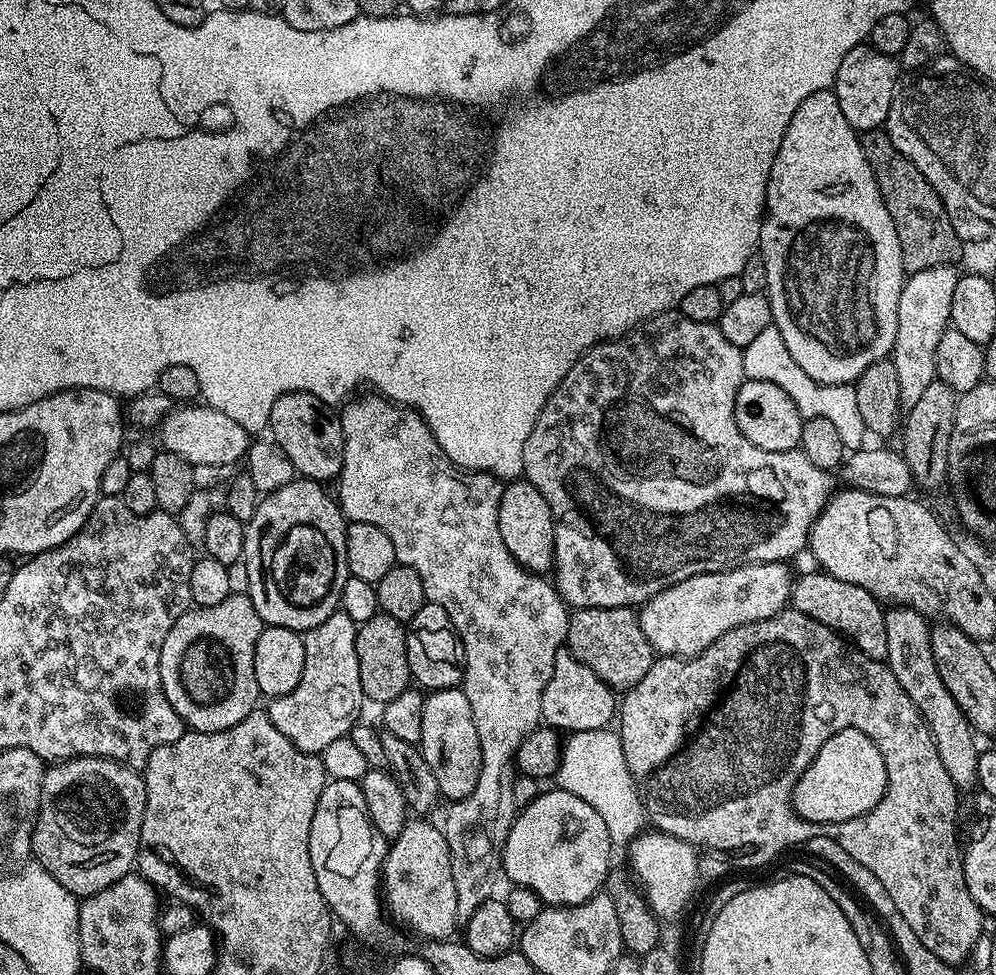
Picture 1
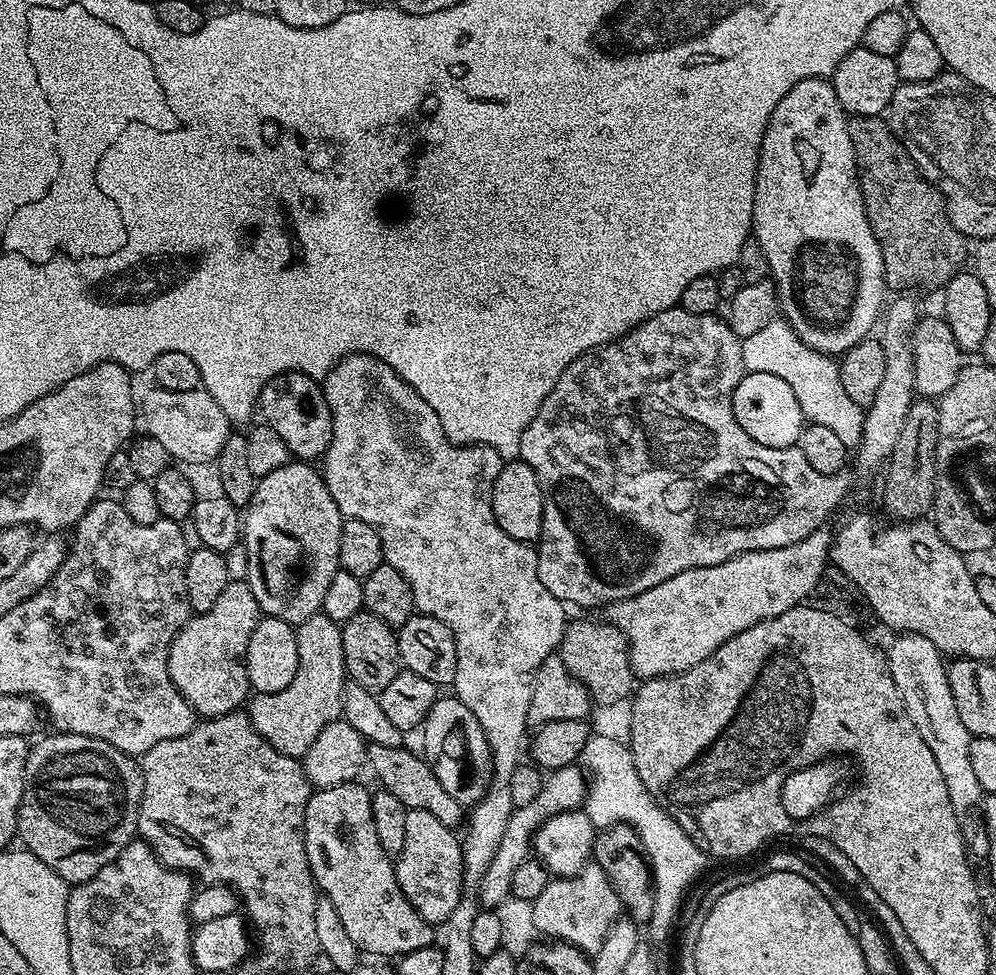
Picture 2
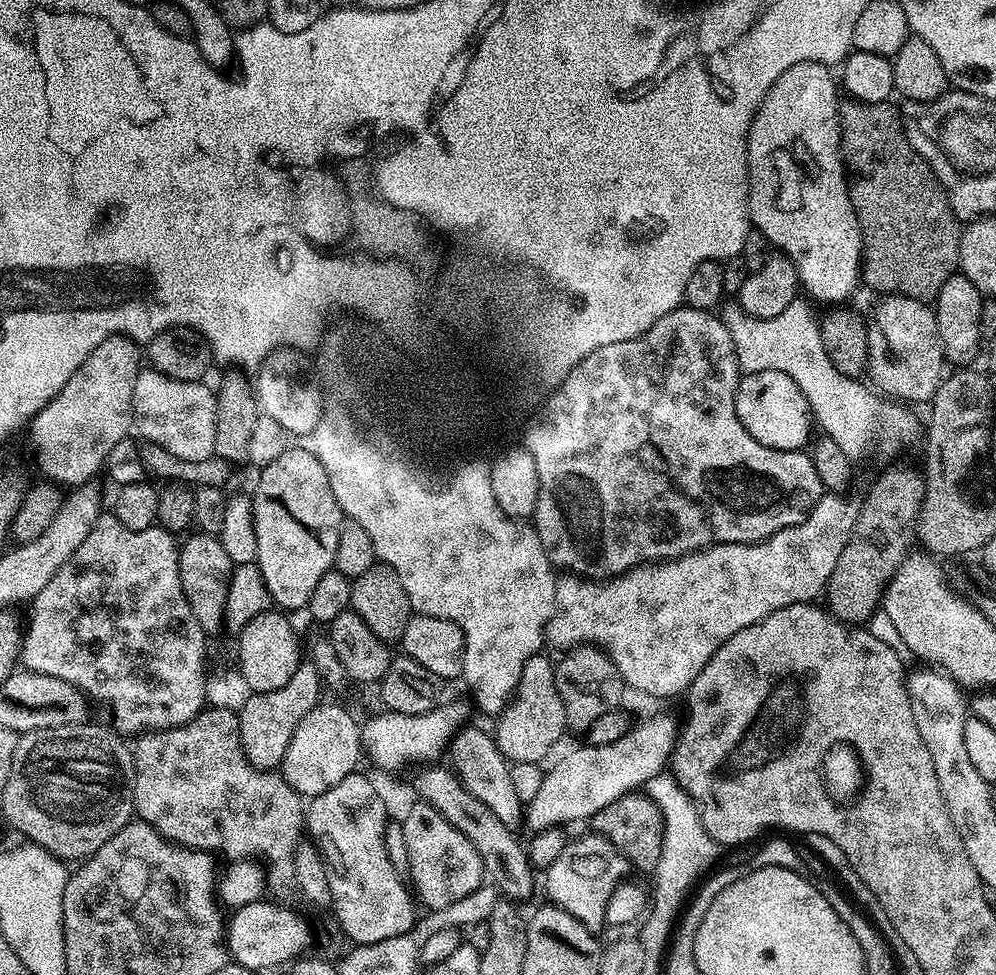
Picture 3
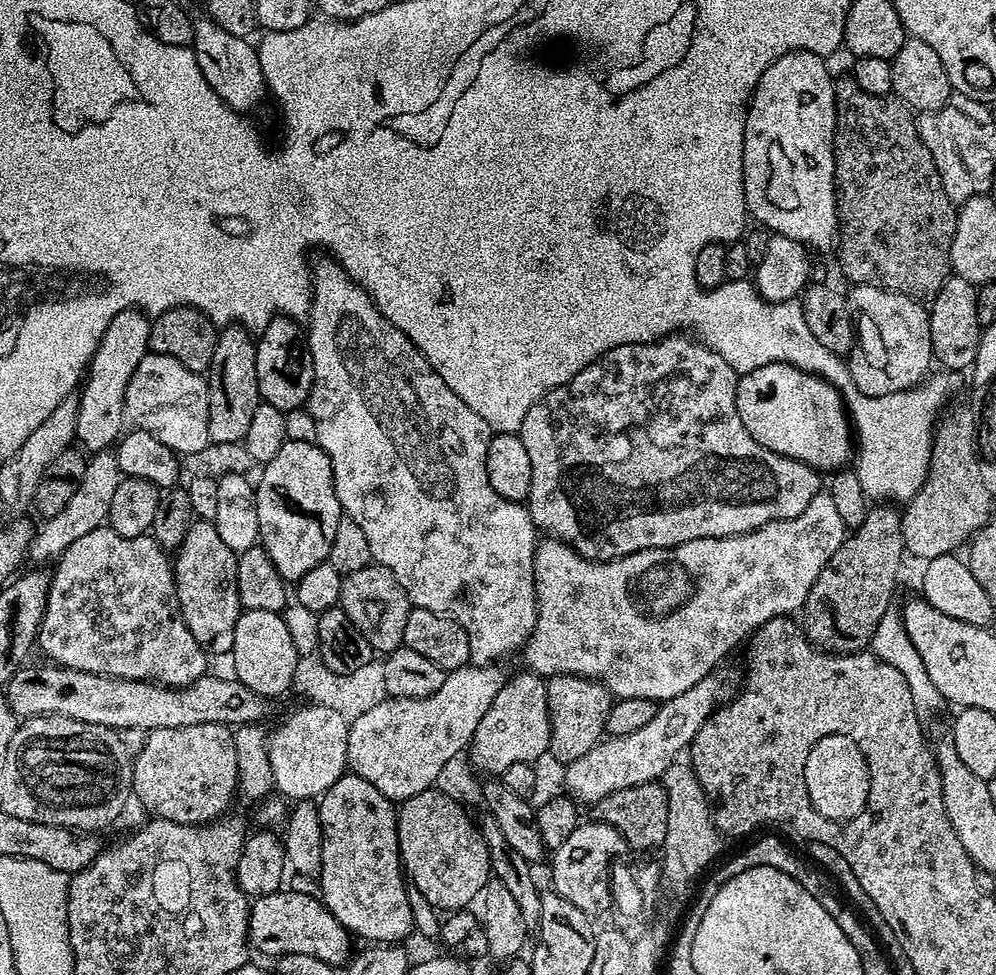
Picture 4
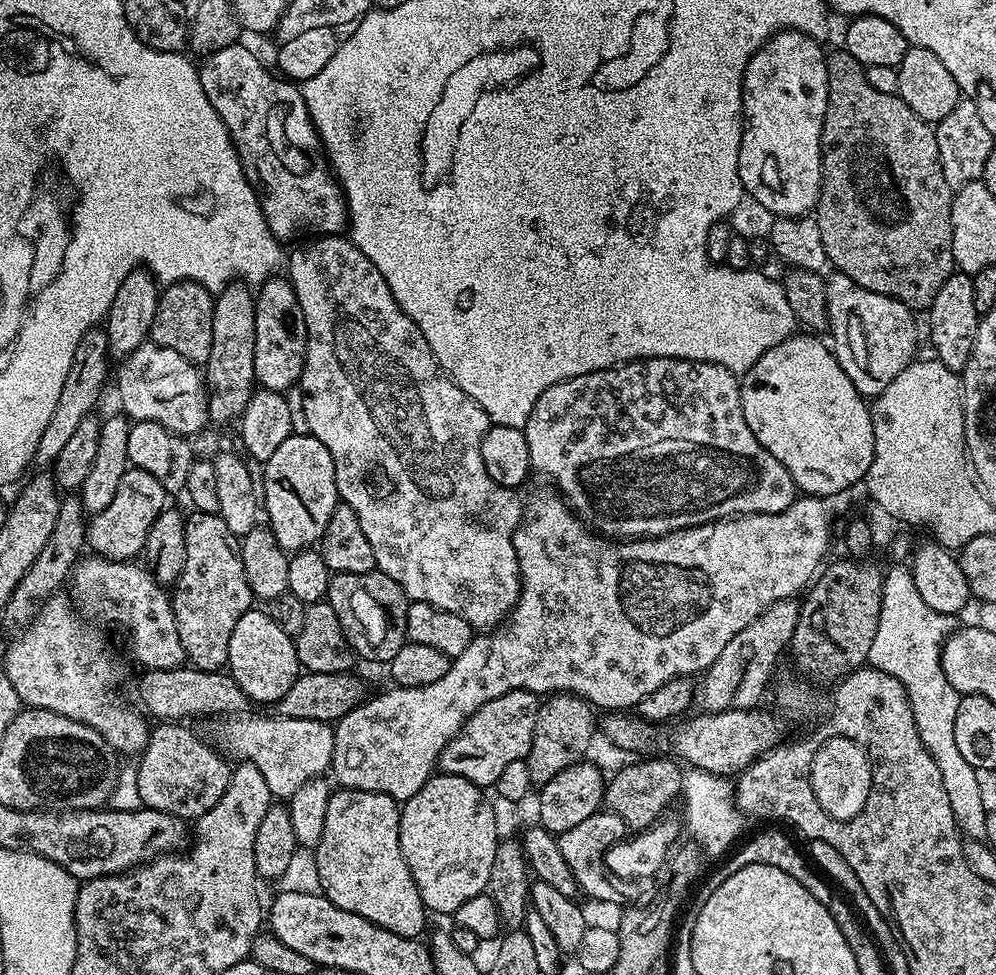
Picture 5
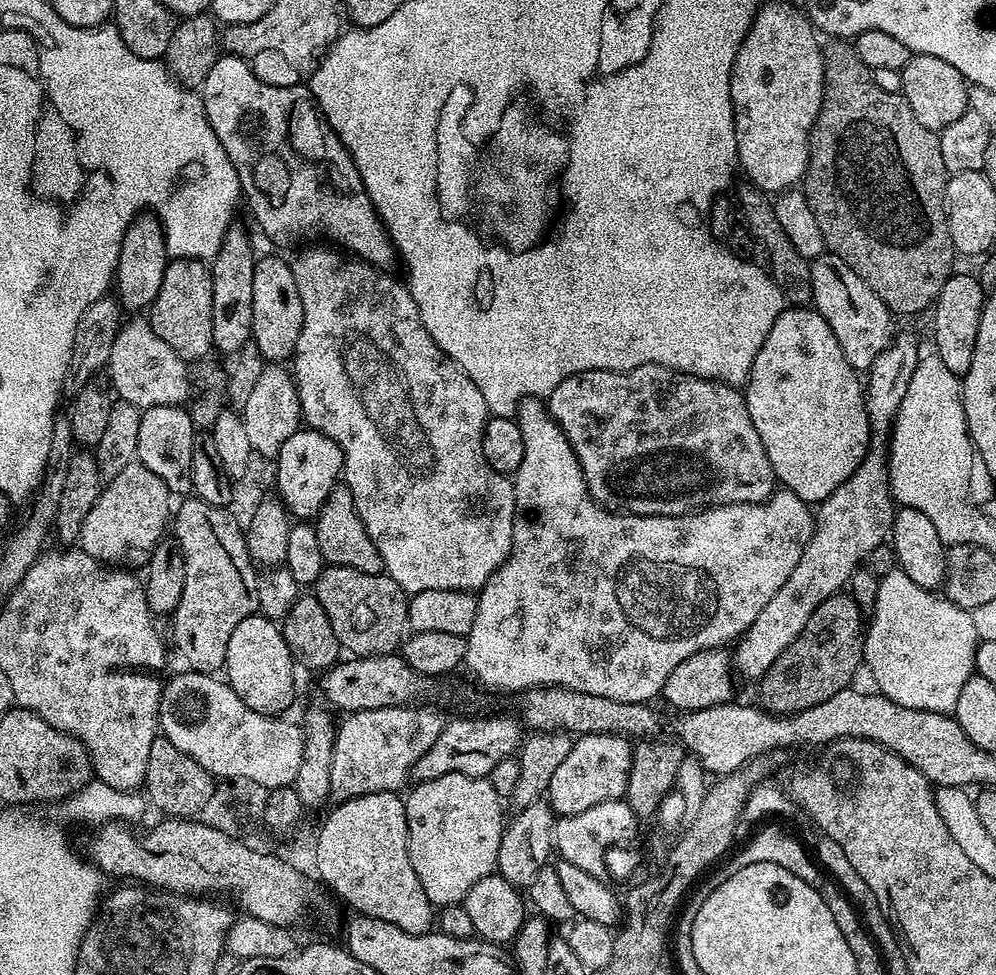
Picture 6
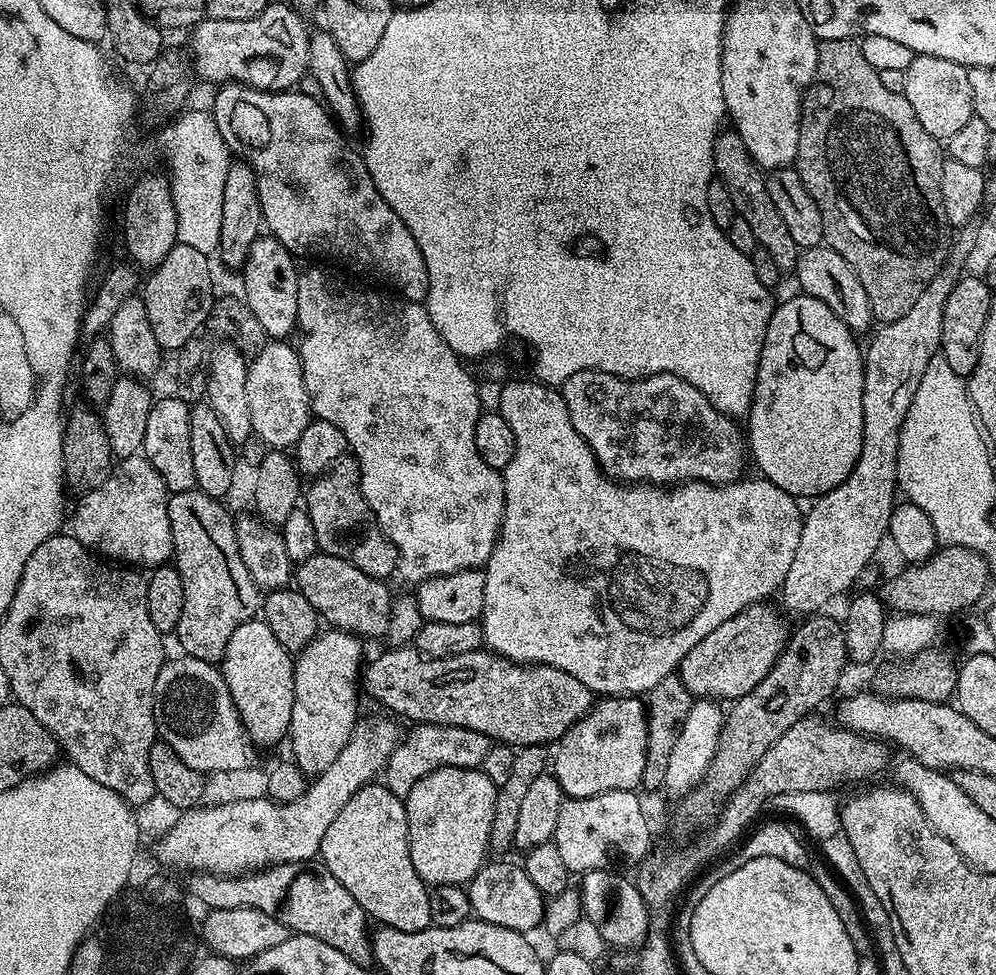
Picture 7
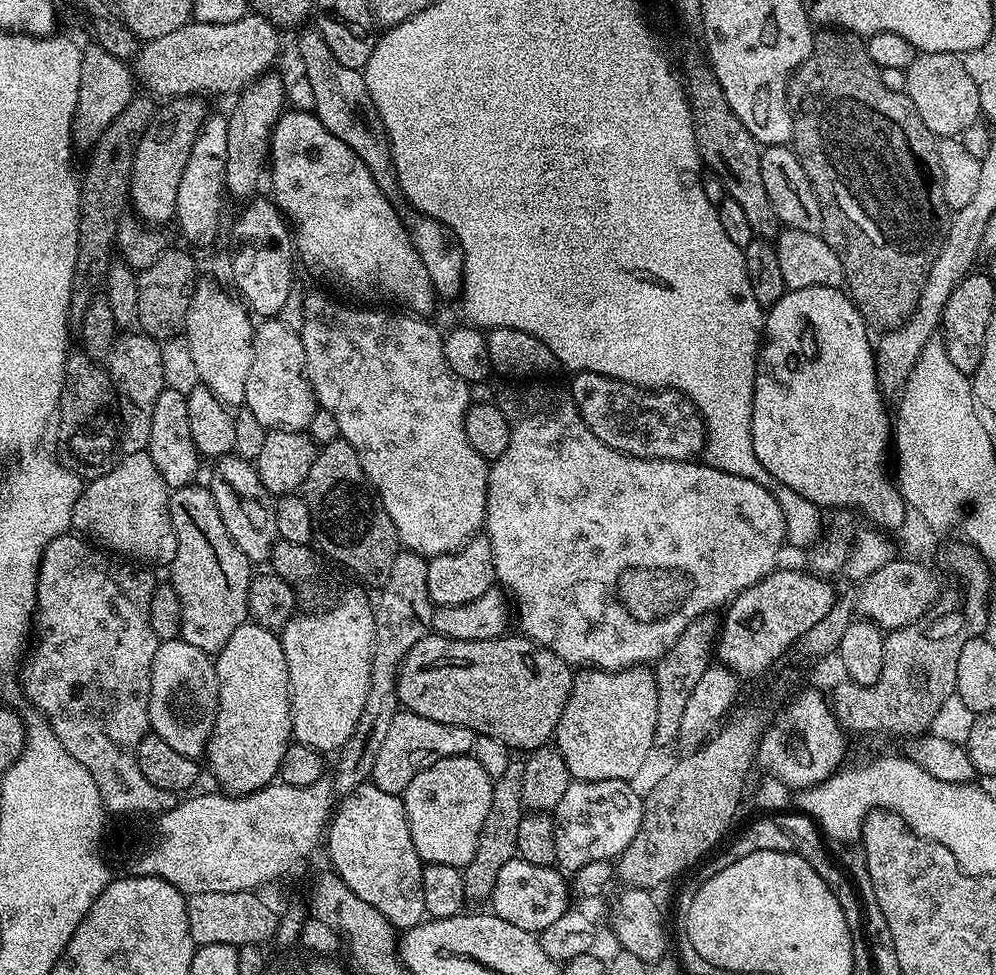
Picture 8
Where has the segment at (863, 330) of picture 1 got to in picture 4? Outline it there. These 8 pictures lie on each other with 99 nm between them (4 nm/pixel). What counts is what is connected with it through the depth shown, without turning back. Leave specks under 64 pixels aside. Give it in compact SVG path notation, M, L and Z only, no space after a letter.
M791 52L782 54L782 58L770 65L758 78L758 86L752 92L744 131L744 197L753 221L763 226L769 233L794 238L809 249L833 247L838 236L838 221L836 218L836 167L834 166L834 134L836 133L836 86L834 76L828 73L825 57L815 56L812 52Z

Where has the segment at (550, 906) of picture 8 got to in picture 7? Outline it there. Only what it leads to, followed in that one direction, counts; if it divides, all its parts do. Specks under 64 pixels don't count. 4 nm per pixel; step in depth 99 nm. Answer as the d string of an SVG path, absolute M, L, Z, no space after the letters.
M485 863L478 874L466 885L468 901L472 907L472 916L477 920L485 920L494 926L506 926L506 930L531 933L531 928L539 929L544 918L544 893L530 882L519 863L492 864Z

